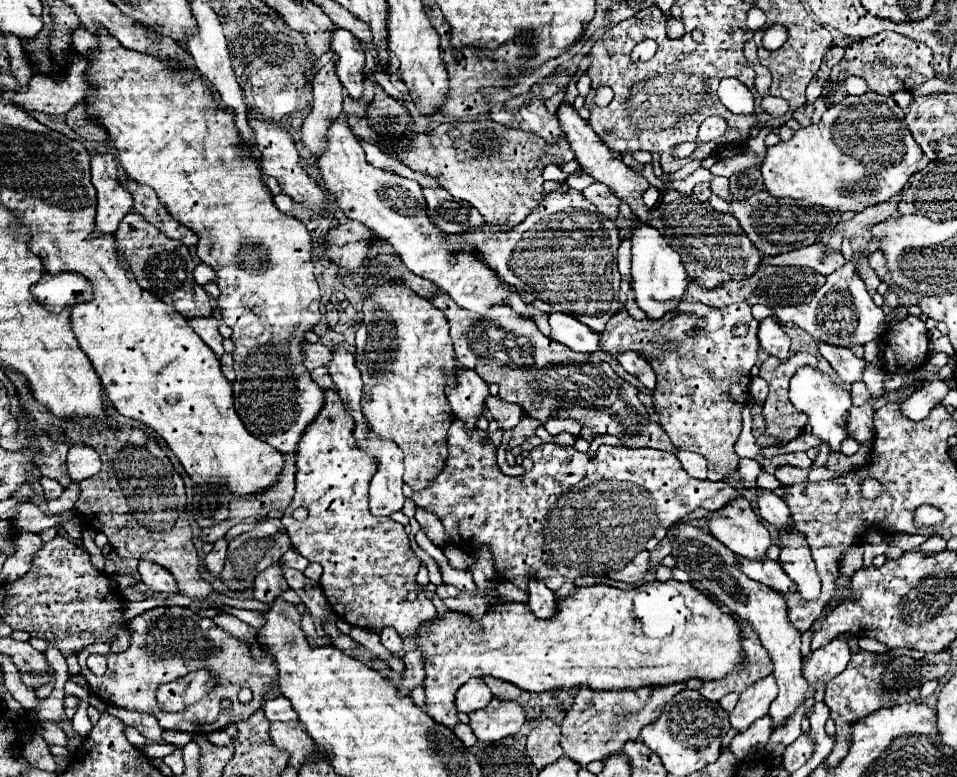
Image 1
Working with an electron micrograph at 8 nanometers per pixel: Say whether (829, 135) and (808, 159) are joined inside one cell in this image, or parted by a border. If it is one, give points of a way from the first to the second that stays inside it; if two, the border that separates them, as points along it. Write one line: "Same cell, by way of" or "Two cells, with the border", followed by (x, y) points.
Same cell, by way of (822, 147)

